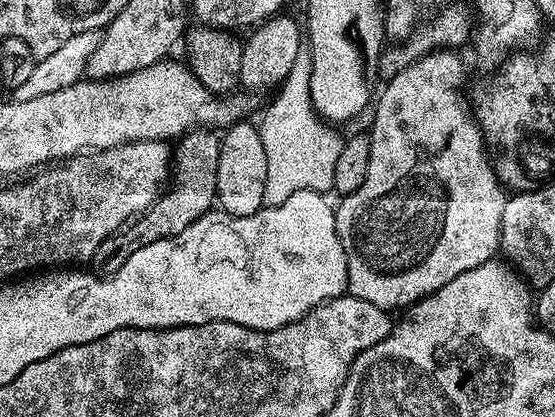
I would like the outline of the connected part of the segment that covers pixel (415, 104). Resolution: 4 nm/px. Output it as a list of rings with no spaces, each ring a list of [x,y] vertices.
[[[453,49],[433,50],[423,58],[415,58],[408,66],[401,67],[398,73],[389,79],[390,83],[382,90],[382,95],[377,95],[374,110],[374,123],[368,127],[370,135],[370,155],[368,156],[368,173],[364,176],[364,184],[356,188],[356,192],[345,195],[342,203],[337,203],[334,219],[336,232],[340,236],[340,244],[344,248],[344,256],[348,260],[348,280],[346,281],[349,293],[355,294],[360,300],[368,300],[368,304],[376,304],[376,308],[387,312],[401,311],[409,308],[420,299],[435,294],[448,280],[456,280],[460,272],[468,272],[480,264],[491,261],[499,253],[502,241],[502,217],[504,204],[508,194],[498,181],[498,175],[492,162],[486,159],[487,143],[484,141],[482,131],[469,105],[462,103],[462,94],[458,89],[465,80],[466,66],[462,63],[461,53]]]

